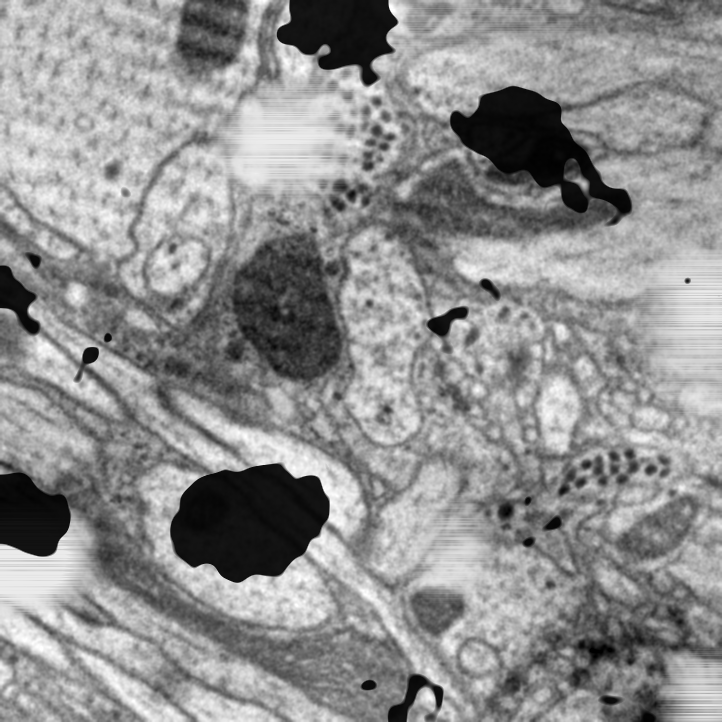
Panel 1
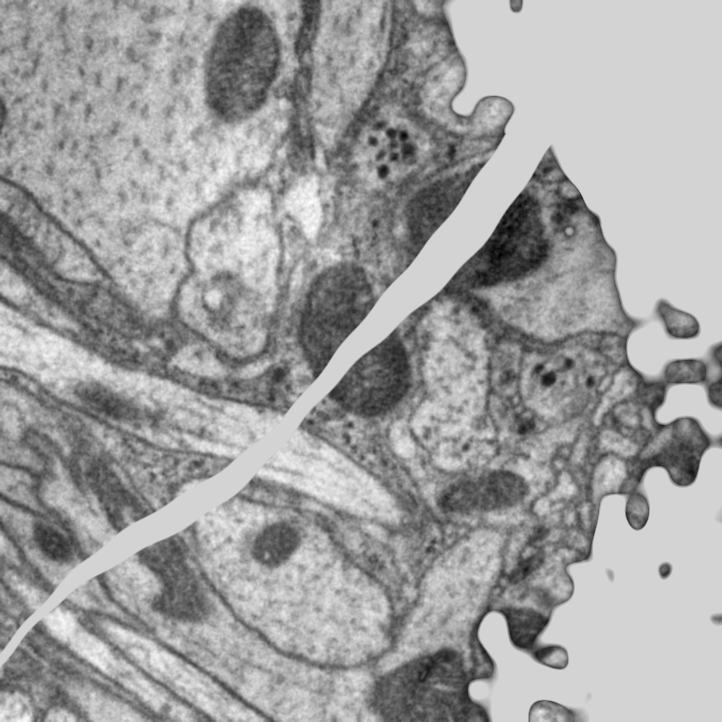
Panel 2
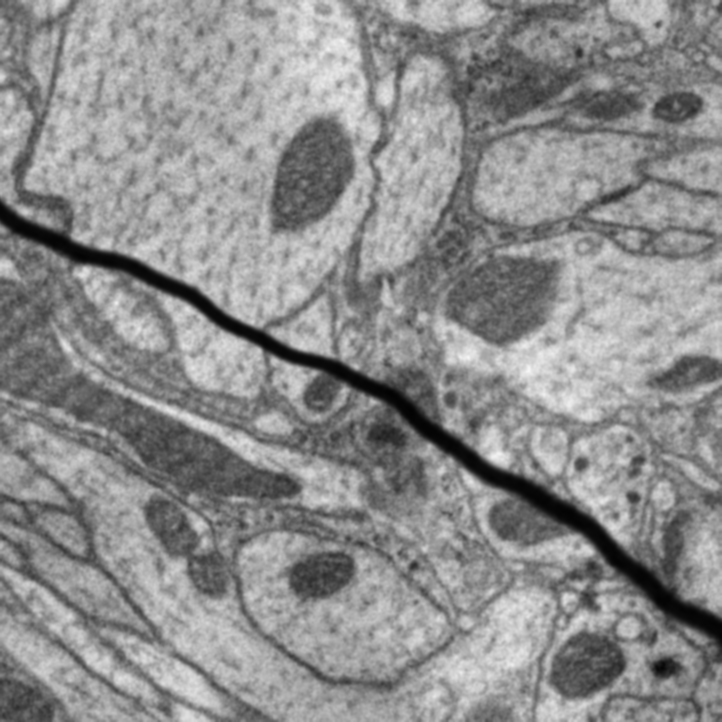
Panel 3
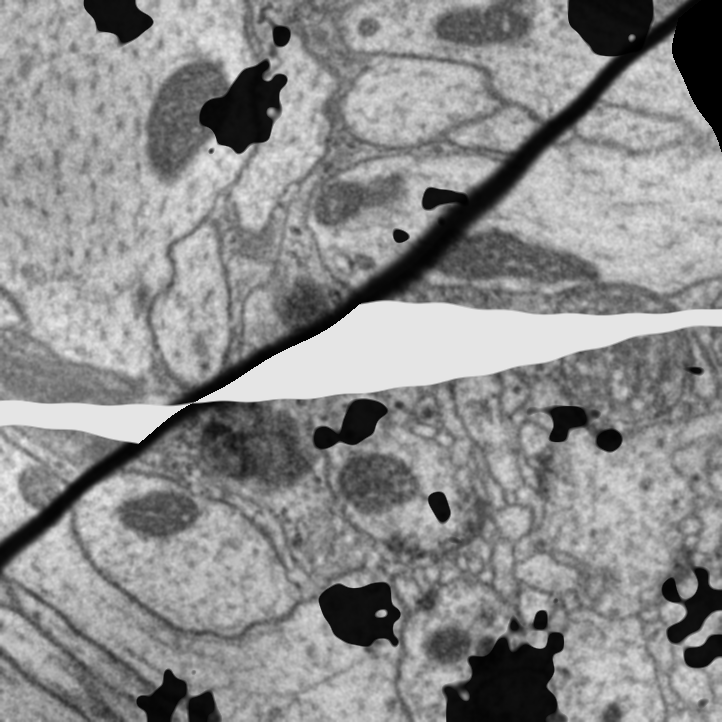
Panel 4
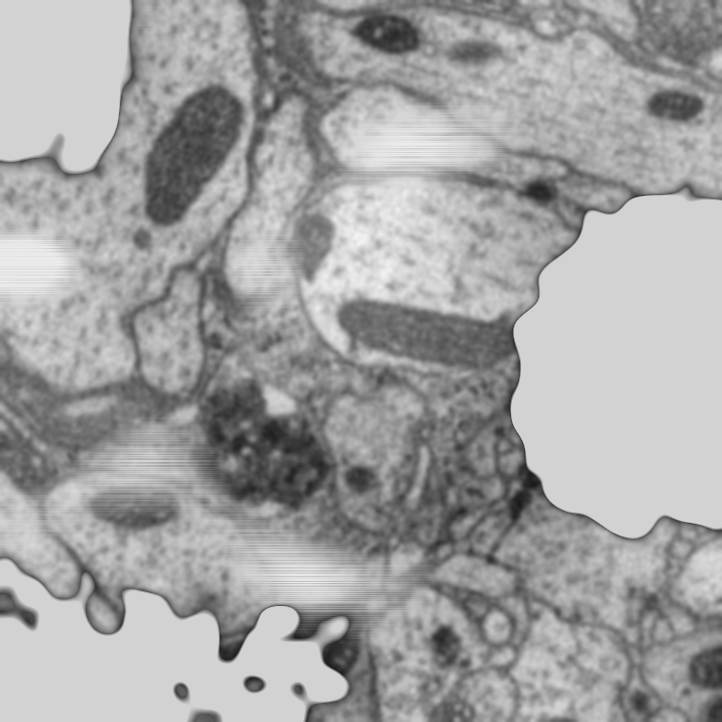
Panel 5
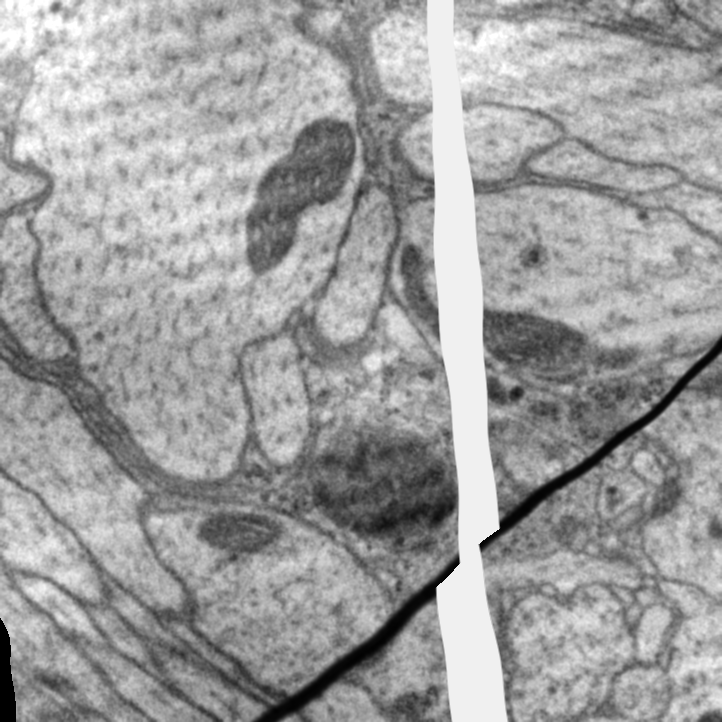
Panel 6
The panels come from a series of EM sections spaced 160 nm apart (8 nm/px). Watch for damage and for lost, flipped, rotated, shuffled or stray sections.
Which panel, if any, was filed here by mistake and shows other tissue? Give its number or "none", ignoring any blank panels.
none

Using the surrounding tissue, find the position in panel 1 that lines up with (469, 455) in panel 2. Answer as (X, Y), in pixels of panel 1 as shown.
(397, 420)

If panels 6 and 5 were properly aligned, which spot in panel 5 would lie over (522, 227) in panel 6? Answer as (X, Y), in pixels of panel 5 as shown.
(376, 209)

